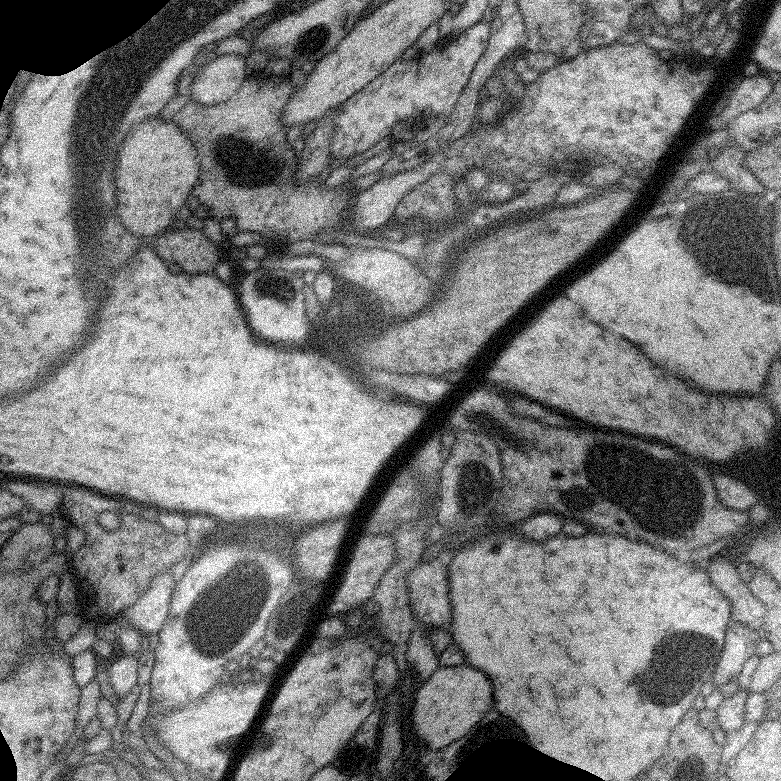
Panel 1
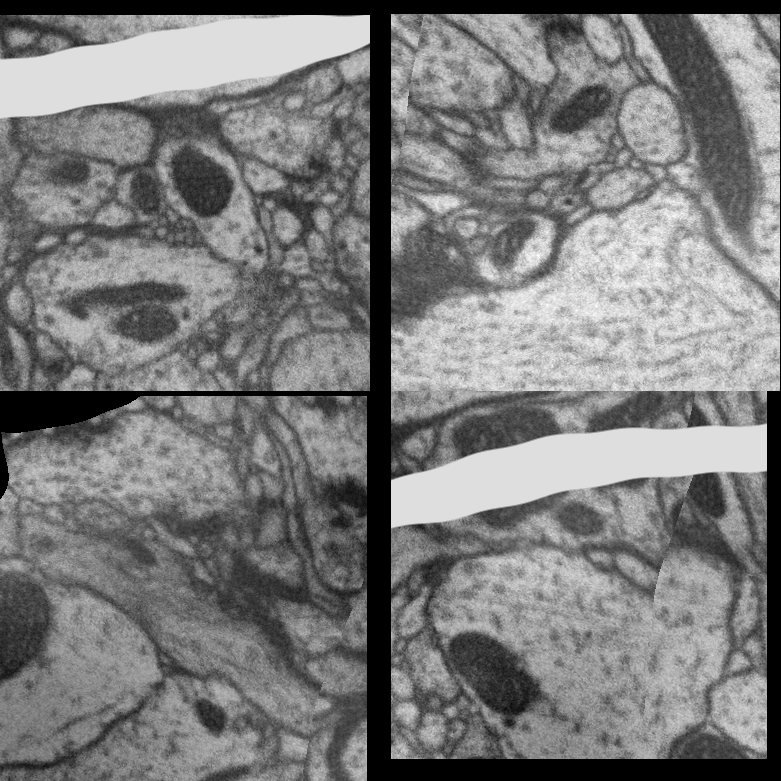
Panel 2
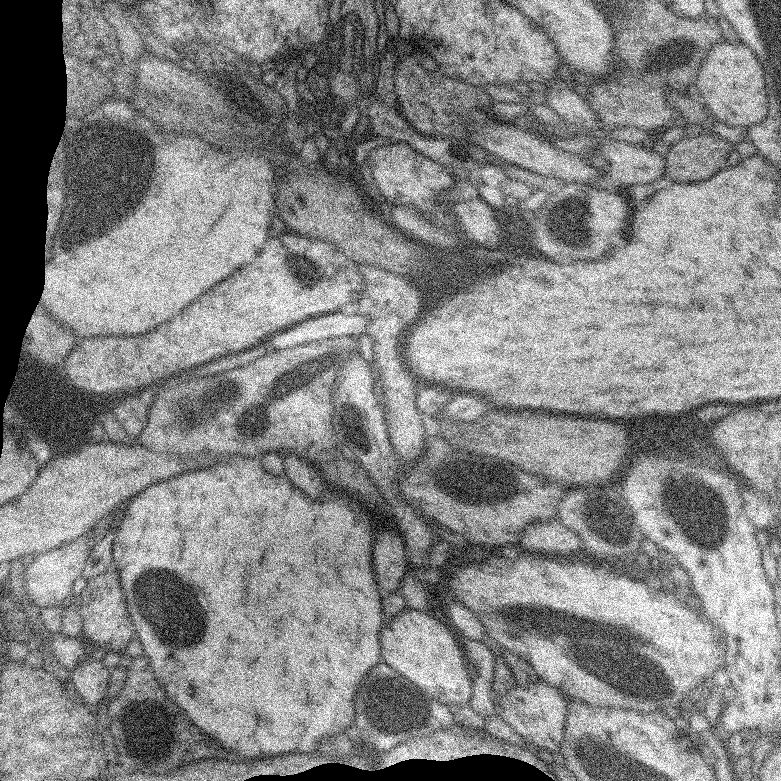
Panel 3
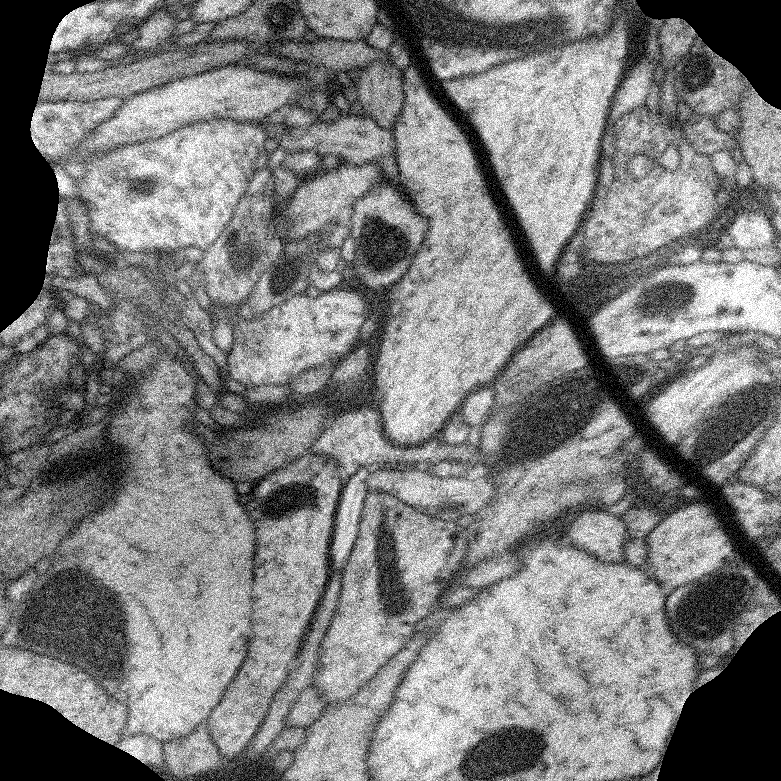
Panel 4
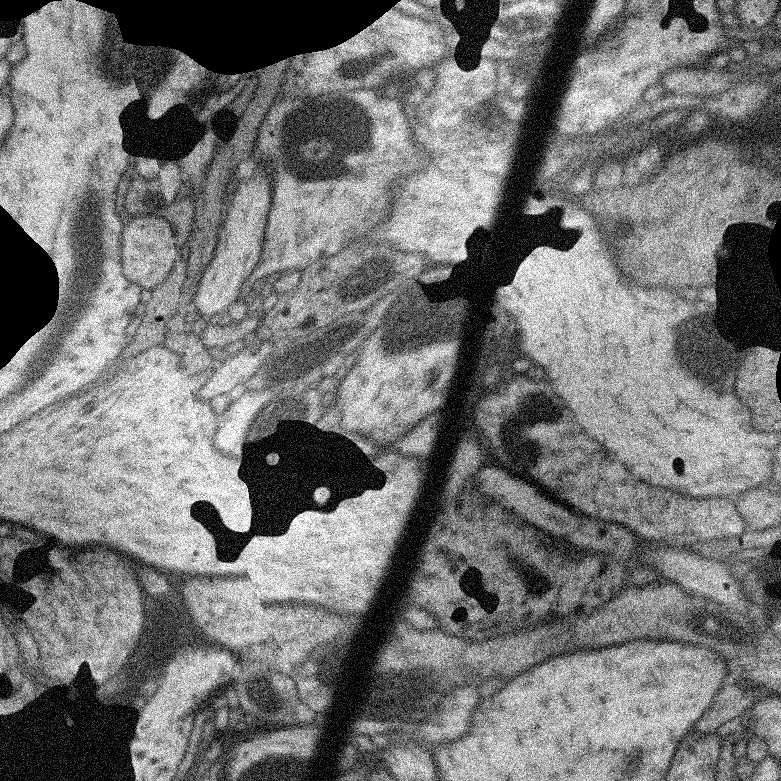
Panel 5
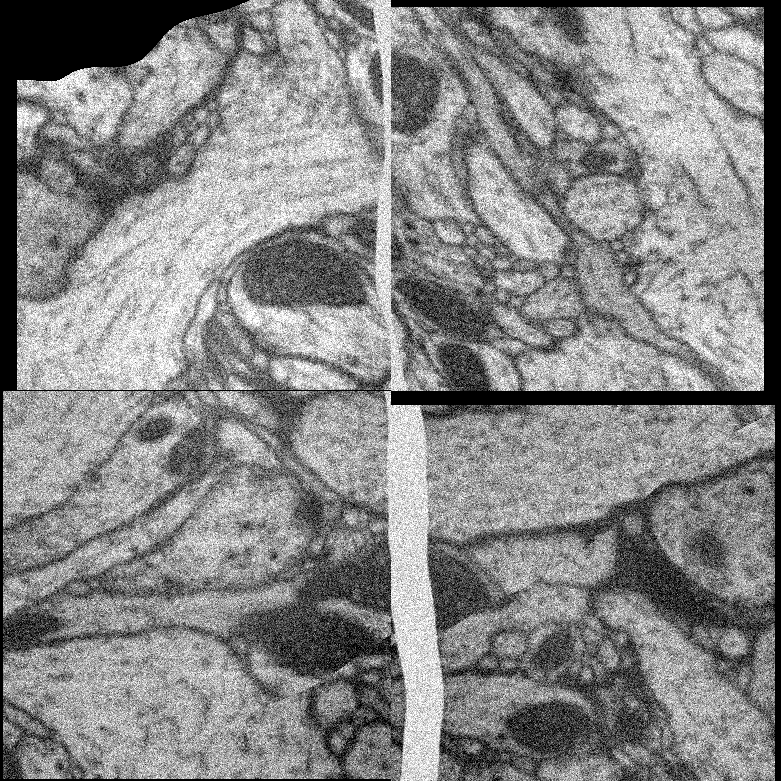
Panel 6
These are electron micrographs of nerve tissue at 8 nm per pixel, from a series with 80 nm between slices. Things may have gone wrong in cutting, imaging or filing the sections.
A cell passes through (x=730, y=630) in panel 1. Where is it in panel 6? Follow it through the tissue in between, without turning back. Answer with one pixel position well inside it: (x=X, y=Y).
(x=45, y=768)

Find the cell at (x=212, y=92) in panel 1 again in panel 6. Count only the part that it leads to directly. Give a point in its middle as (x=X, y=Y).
(x=580, y=126)

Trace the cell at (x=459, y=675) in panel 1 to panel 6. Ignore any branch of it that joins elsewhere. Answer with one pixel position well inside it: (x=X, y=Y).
(x=390, y=759)

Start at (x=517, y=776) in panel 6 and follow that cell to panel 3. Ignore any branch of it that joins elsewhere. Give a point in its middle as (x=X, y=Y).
(x=534, y=714)

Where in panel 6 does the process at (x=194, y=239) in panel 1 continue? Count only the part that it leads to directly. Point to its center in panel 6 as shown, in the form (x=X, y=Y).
(x=557, y=299)

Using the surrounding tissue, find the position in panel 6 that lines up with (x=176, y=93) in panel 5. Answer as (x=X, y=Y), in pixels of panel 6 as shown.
(x=526, y=36)

